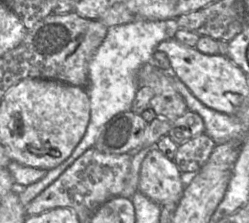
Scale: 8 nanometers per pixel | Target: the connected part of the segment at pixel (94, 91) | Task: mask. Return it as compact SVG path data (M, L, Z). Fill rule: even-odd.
M175 18L165 20L137 19L134 22L108 28L107 34L89 63L87 85L84 87L90 99L90 119L85 134L71 155L56 168L51 169L39 181L26 187L18 187L21 204L26 207L37 195L51 185L86 150L93 148L103 127L116 115L129 111L138 86L138 71L150 63L156 47L162 41L175 38L179 26Z

